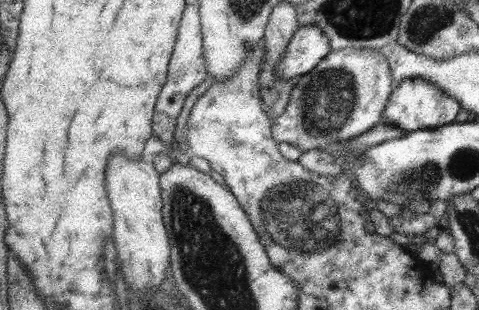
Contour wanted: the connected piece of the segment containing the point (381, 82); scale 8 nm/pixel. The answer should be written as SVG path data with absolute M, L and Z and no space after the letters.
M377 48L329 52L310 73L295 80L287 106L271 121L272 138L302 152L326 150L331 140L357 138L381 121L394 85L386 56Z

